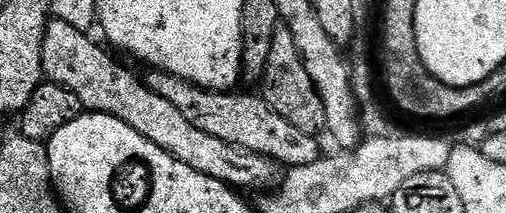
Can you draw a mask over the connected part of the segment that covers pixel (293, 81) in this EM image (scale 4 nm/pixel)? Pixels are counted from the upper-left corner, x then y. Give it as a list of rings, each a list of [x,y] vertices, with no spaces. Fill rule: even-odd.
[[[280,23],[274,31],[272,48],[260,80],[261,87],[260,95],[264,103],[278,116],[286,119],[288,124],[312,135],[321,130],[323,124],[321,99],[318,97],[316,87],[305,69],[305,63],[301,61],[294,37],[291,36],[288,27],[284,24]]]

